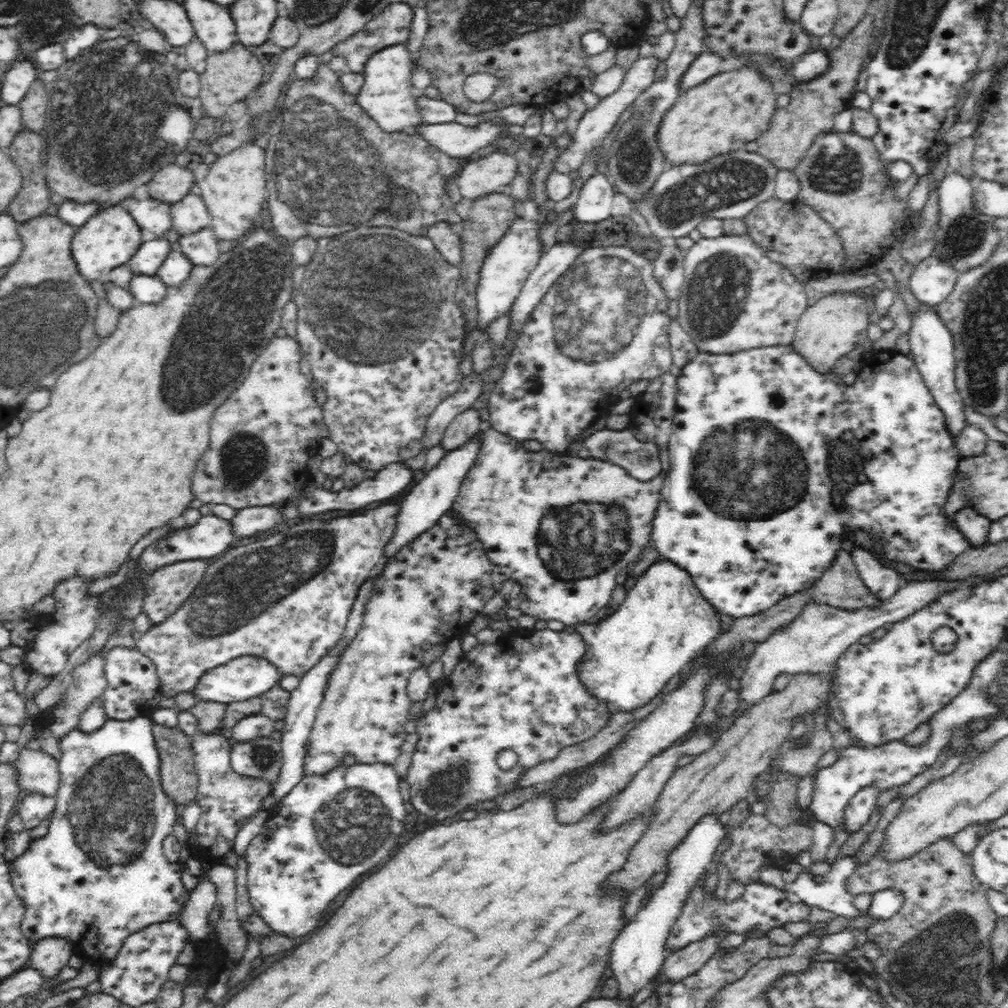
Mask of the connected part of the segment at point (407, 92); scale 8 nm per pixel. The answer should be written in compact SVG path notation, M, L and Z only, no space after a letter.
M404 42L380 49L380 52L376 52L368 60L368 64L365 64L363 73L365 84L357 95L357 102L386 132L411 130L427 124L423 110L419 106L419 96L424 96L424 92L417 91L412 86L412 76L415 71L412 54Z

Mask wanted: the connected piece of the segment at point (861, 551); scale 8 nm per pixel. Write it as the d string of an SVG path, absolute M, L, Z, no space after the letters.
M856 546L851 556L866 592L875 596L877 600L887 601L902 587L902 578L896 575L895 570L882 565L872 551Z

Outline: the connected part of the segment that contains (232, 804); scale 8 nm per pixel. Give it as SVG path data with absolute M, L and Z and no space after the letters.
M216 733L198 734L190 737L195 749L196 769L199 785L194 798L200 806L201 815L195 826L198 835L199 859L212 859L217 865L226 852L234 846L240 820L252 820L258 812L264 810L261 800L269 792L267 782L258 778L249 778L238 774L231 765L231 746L228 739Z

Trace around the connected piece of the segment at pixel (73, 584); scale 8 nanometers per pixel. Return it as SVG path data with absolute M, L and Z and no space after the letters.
M72 578L56 590L56 610L52 620L39 630L35 639L26 646L24 665L40 674L58 674L62 672L72 651L75 651L84 640L92 636L100 611L100 595L90 596L86 590L86 580Z

